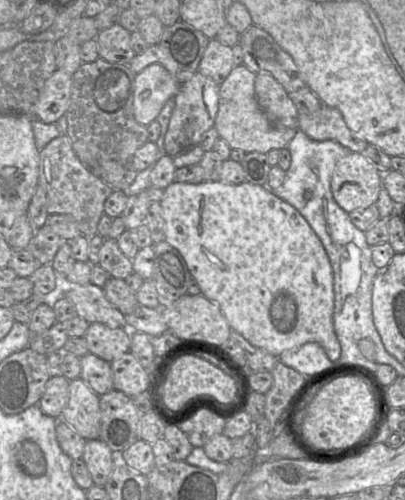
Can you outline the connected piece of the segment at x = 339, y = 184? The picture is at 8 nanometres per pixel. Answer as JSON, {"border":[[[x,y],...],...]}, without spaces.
{"border":[[[350,152],[335,165],[331,191],[336,203],[347,213],[375,205],[383,173],[363,153]]]}

